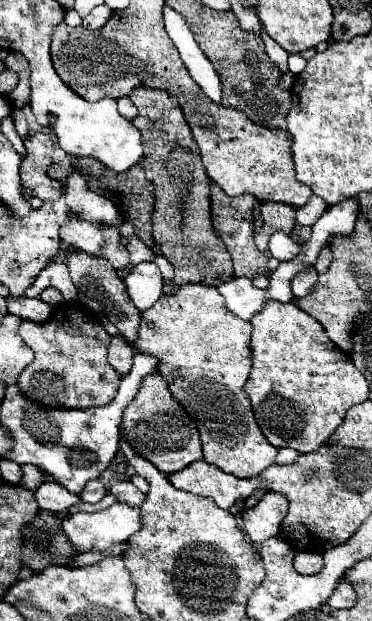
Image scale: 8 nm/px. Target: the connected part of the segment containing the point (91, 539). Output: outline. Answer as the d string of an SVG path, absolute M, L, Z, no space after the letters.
M114 503L112 507L98 511L98 513L84 513L84 515L70 515L64 519L62 529L72 541L72 545L82 553L86 551L106 551L116 543L128 541L138 529L142 527L140 521L140 507L130 507L126 503Z

